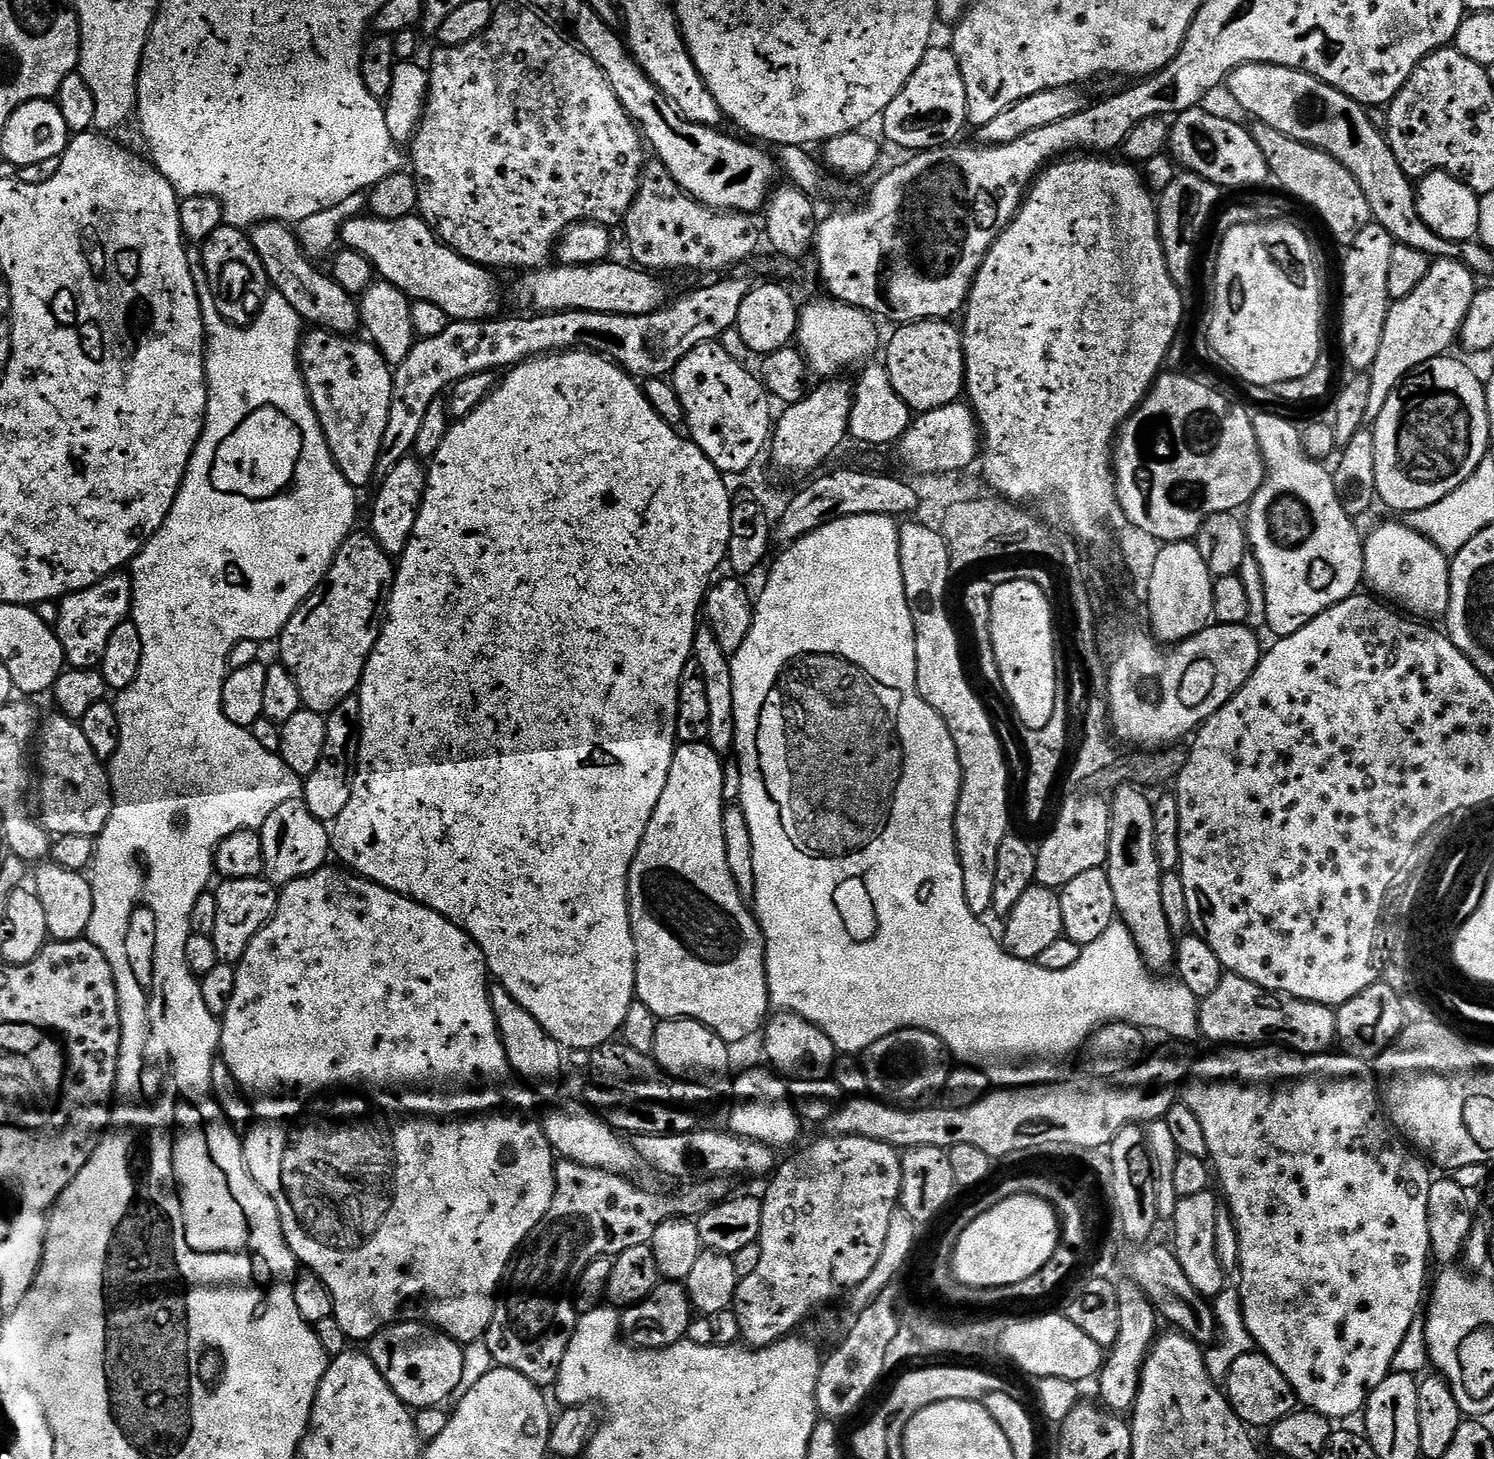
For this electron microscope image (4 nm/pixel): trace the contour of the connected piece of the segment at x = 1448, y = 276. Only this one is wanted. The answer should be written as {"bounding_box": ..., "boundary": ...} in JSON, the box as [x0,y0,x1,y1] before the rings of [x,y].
{"bounding_box":[1365,258,1478,426],"boundary":[[[1436,258],[1422,283],[1406,298],[1395,301],[1389,307],[1386,326],[1382,330],[1382,346],[1378,346],[1378,358],[1374,358],[1368,372],[1370,399],[1366,406],[1365,425],[1375,426],[1386,398],[1400,385],[1400,381],[1418,366],[1445,355],[1448,347],[1457,343],[1460,327],[1474,302],[1478,291],[1478,277],[1460,260]]]}

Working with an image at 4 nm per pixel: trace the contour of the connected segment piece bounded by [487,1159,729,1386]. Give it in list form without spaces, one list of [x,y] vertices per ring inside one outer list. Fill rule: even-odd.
[[[561,1159],[556,1166],[554,1202],[546,1218],[542,1218],[540,1225],[516,1253],[510,1275],[496,1305],[490,1335],[487,1337],[495,1363],[502,1368],[518,1370],[520,1374],[541,1386],[555,1385],[556,1374],[560,1371],[560,1363],[566,1354],[566,1346],[570,1346],[570,1338],[576,1333],[578,1309],[575,1294],[586,1266],[590,1266],[590,1262],[595,1260],[620,1256],[630,1250],[630,1246],[651,1244],[654,1230],[658,1230],[662,1222],[674,1216],[699,1218],[713,1204],[719,1204],[729,1195],[727,1179],[708,1178],[700,1183],[704,1184],[697,1188],[688,1188],[676,1197],[664,1197],[660,1192],[647,1192],[646,1189],[639,1188],[627,1175]]]

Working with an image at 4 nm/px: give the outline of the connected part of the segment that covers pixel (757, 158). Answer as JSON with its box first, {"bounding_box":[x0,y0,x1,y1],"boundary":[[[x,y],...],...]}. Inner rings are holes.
{"bounding_box":[575,10,778,213],"boundary":[[[584,10],[576,20],[575,39],[579,47],[598,62],[602,74],[606,74],[610,86],[614,86],[614,94],[618,94],[618,102],[622,102],[626,114],[636,121],[651,151],[652,148],[656,151],[653,152],[655,159],[661,160],[666,170],[670,170],[681,190],[707,208],[718,212],[759,213],[778,184],[775,159],[769,153],[767,156],[763,147],[747,139],[735,140],[719,132],[719,127],[690,122],[685,118],[678,106],[674,106],[674,102],[670,102],[670,98],[666,98],[666,94],[650,82],[647,74],[640,69],[640,63],[629,52],[621,33],[619,36],[616,30],[595,12]]]}

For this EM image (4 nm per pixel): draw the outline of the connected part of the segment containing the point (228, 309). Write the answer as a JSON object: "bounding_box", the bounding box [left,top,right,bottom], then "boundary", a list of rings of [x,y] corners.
{"bounding_box":[202,226,270,324],"boundary":[[[222,226],[204,241],[202,251],[202,272],[208,277],[208,285],[218,306],[218,314],[222,314],[222,318],[226,318],[231,324],[251,324],[259,316],[270,291],[266,266],[262,266],[262,258],[256,253],[251,235],[243,228]]]}

